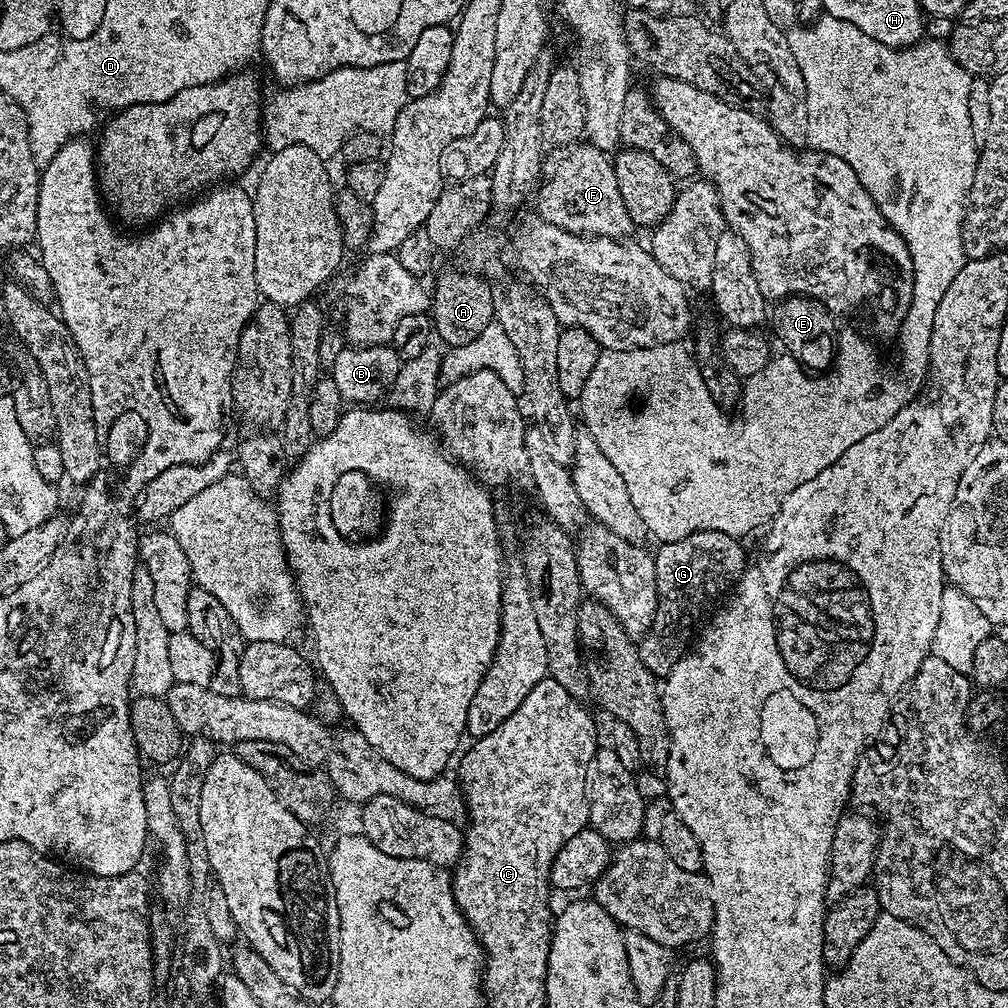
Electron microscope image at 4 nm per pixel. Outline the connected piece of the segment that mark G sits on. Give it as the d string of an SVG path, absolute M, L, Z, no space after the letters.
M702 530L669 544L661 543L660 549L655 549L658 602L654 622L638 644L640 660L653 676L663 678L670 674L672 667L684 657L686 646L693 643L694 633L701 623L700 615L724 591L727 593L733 586L739 585L746 567L744 548L740 544L743 543L730 534Z

